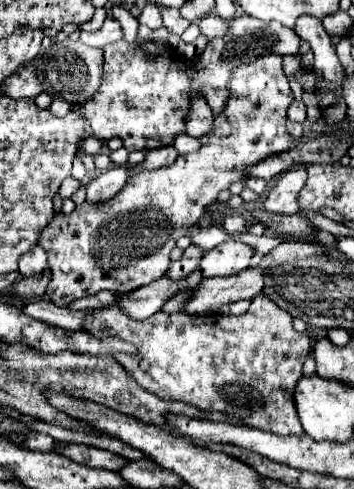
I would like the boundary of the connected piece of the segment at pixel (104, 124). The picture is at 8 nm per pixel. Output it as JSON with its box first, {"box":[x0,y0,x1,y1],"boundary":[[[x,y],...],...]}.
{"box":[75,27,299,151],"boundary":[[[231,27],[225,35],[225,39],[213,39],[207,43],[207,47],[197,53],[191,61],[183,59],[175,47],[171,45],[161,45],[161,43],[153,43],[147,41],[143,45],[129,45],[125,39],[119,39],[111,45],[103,47],[103,77],[101,77],[101,85],[95,91],[95,95],[85,101],[85,103],[77,103],[75,109],[79,111],[81,117],[85,117],[89,121],[89,131],[101,139],[101,141],[109,141],[113,137],[119,137],[123,141],[123,147],[127,151],[153,151],[153,149],[161,149],[161,147],[169,147],[173,145],[175,137],[179,133],[185,133],[185,117],[191,109],[191,99],[195,93],[201,95],[203,85],[213,85],[213,89],[225,89],[231,73],[235,67],[239,67],[241,63],[251,63],[257,57],[261,57],[261,53],[279,53],[281,57],[285,55],[297,55],[299,53],[299,37],[293,29],[283,27],[281,29],[281,39],[259,39],[259,41],[229,41],[231,35]]]}

